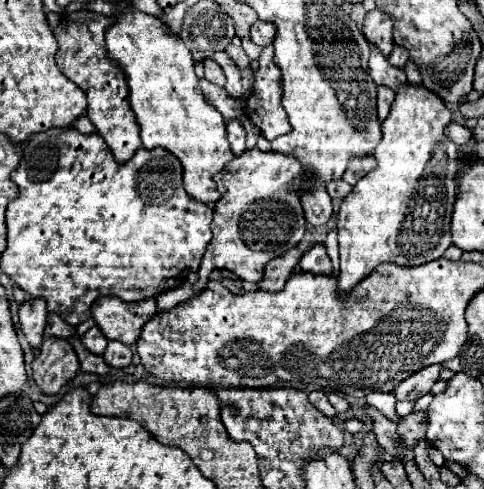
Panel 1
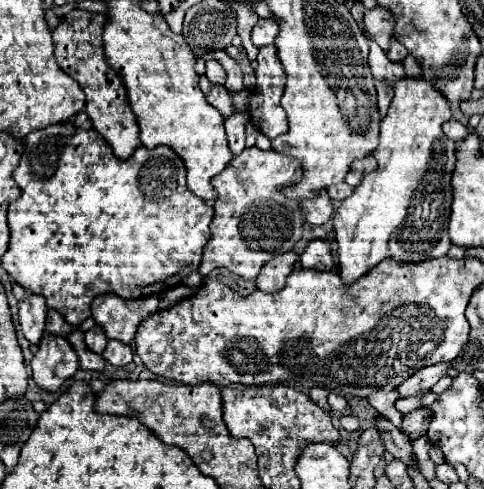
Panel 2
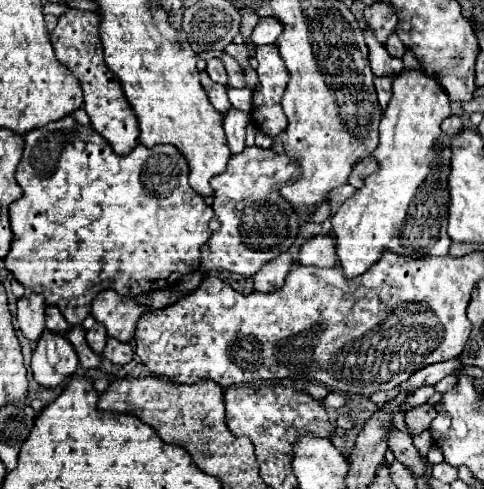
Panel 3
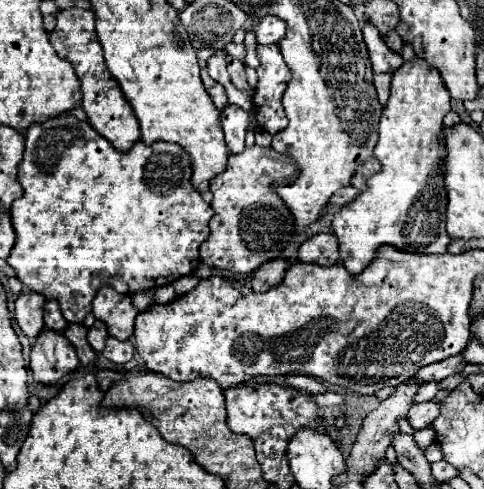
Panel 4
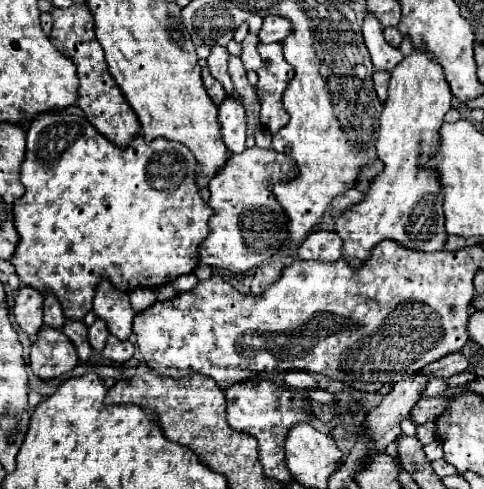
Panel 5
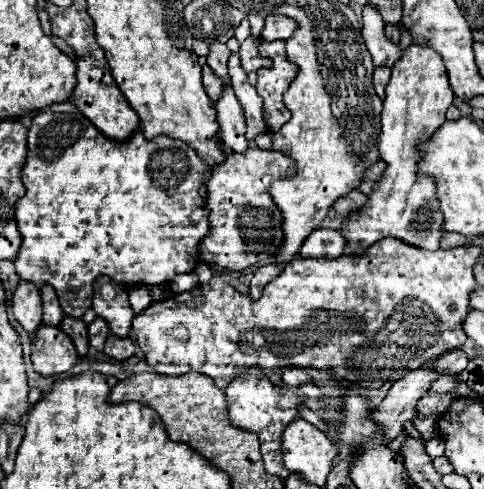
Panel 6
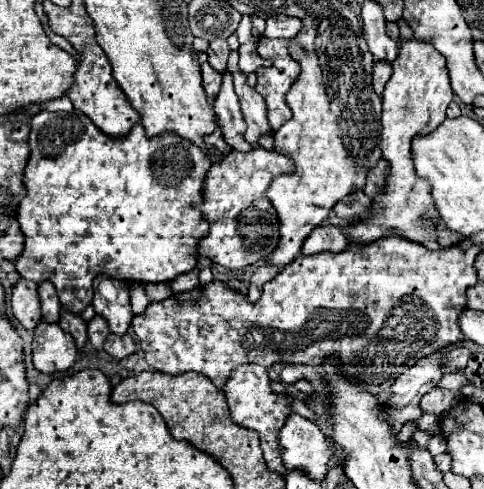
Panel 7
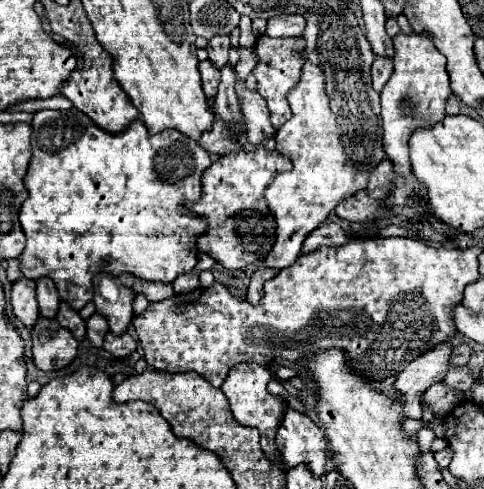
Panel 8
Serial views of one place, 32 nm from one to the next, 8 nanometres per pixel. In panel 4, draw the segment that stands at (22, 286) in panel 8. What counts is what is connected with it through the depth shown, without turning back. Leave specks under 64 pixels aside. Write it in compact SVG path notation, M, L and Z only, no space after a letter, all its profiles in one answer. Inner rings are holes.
M36 292L20 294L16 300L14 318L28 338L36 338L40 330L44 330L44 296Z

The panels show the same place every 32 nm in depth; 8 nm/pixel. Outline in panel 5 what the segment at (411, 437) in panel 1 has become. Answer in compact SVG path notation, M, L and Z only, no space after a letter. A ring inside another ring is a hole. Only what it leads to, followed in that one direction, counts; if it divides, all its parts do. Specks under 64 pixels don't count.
M442 396L418 400L416 408L412 408L412 424L420 426L426 422L434 422L436 416L440 416L444 412L444 406L446 406L446 398L442 398Z

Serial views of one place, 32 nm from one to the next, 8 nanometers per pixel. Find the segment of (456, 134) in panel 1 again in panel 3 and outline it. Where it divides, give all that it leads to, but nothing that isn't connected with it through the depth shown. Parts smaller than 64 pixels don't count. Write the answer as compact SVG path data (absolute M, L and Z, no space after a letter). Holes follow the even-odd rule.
M450 116L450 118L446 118L446 122L442 122L442 130L448 136L456 136L458 130L462 130L462 128L464 126L462 126L462 120L458 116Z

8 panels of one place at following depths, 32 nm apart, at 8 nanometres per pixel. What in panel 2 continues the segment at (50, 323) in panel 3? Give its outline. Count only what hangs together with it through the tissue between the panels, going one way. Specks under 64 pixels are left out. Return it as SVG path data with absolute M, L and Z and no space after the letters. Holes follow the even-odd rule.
M48 310L46 332L54 334L54 336L68 336L74 332L74 326L68 326L68 322L56 310Z

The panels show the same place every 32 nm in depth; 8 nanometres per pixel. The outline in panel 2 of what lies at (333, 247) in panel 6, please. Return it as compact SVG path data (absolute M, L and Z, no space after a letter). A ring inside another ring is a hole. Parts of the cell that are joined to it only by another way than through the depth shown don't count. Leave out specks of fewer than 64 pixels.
M312 240L300 254L300 266L314 270L332 270L334 262L330 256L330 244L326 240Z

